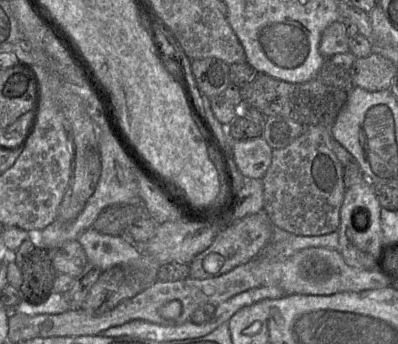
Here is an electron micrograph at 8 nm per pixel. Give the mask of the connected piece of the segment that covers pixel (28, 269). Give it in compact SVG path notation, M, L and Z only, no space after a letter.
M36 246L26 256L20 269L23 281L19 290L23 298L33 303L40 303L52 293L57 272L46 248Z

